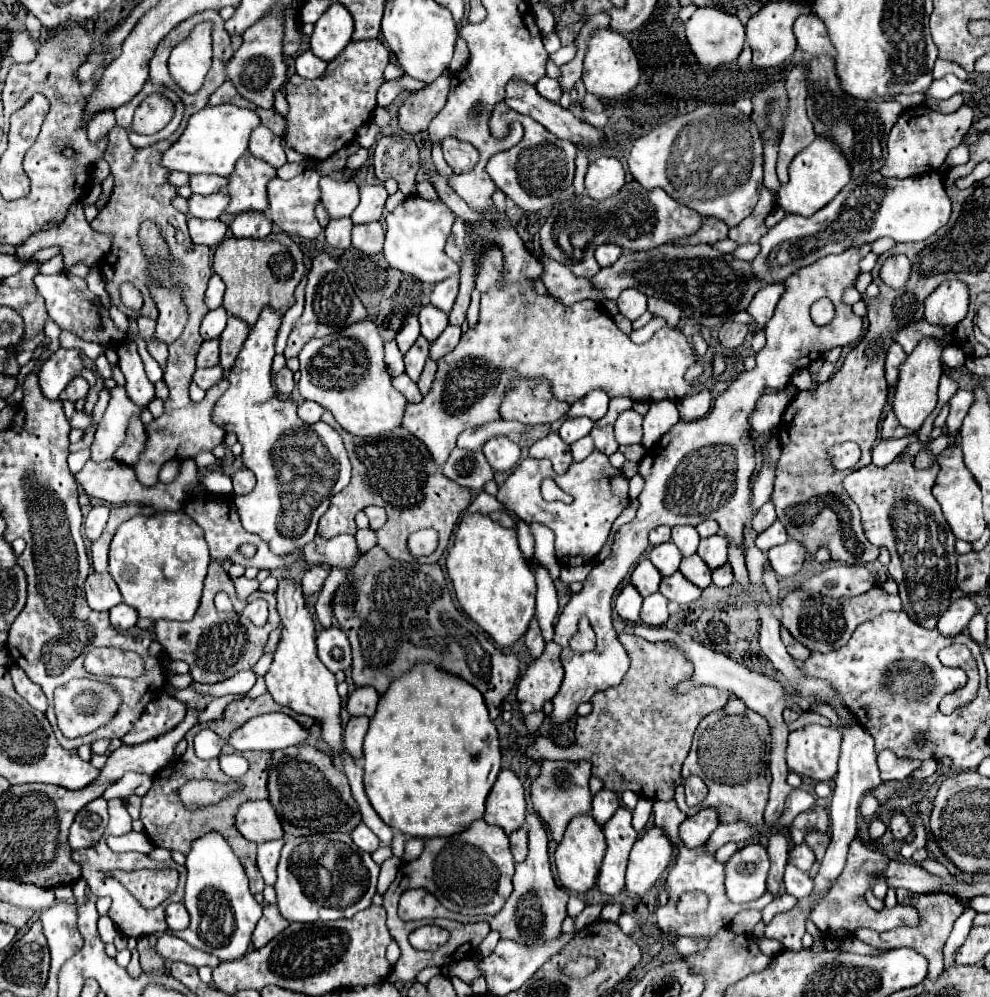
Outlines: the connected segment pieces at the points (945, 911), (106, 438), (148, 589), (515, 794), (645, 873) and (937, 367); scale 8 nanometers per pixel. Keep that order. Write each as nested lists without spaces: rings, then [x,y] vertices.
[[[899,889],[899,901],[901,903],[909,903],[909,905],[915,905],[919,909],[919,915],[921,915],[921,925],[919,927],[897,927],[897,929],[891,929],[891,931],[883,931],[883,933],[875,933],[875,931],[869,931],[869,929],[859,929],[855,935],[877,947],[877,949],[897,949],[897,947],[909,947],[921,955],[925,955],[929,959],[929,979],[937,979],[943,971],[943,947],[945,947],[945,941],[949,937],[949,933],[953,931],[953,923],[955,919],[963,913],[965,909],[965,903],[957,897],[957,895],[949,895],[949,893],[931,893],[931,895],[915,895],[915,893],[909,893],[909,891],[901,891]]]
[[[124,386],[113,387],[109,389],[109,393],[111,399],[95,431],[95,441],[91,447],[93,461],[111,459],[113,453],[123,445],[131,417],[137,417],[143,411],[143,407],[135,407],[135,403],[131,403]]]
[[[183,511],[155,513],[151,517],[145,517],[145,515],[133,517],[131,521],[125,521],[119,525],[109,547],[109,573],[119,585],[123,603],[131,605],[139,613],[139,617],[149,617],[155,621],[193,619],[199,607],[201,589],[207,575],[207,565],[209,565],[209,547],[203,539],[203,529]]]
[[[503,769],[487,797],[487,809],[485,817],[487,823],[499,825],[505,829],[505,833],[513,833],[519,829],[525,821],[525,793],[523,793],[523,783],[519,777]]]
[[[657,825],[649,827],[631,849],[627,889],[633,893],[647,893],[673,863],[673,857],[673,843],[669,841],[665,829]]]
[[[923,339],[923,343],[919,343],[915,347],[915,351],[907,357],[907,361],[901,365],[901,375],[899,375],[899,383],[895,389],[895,399],[893,399],[893,413],[897,417],[897,421],[907,427],[913,429],[913,433],[917,433],[923,425],[923,421],[929,417],[929,413],[935,409],[937,405],[937,385],[939,385],[939,377],[941,377],[941,351],[943,345],[935,339]]]

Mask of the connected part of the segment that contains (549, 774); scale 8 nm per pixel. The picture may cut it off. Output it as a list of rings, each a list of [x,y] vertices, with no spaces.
[[[551,761],[551,763],[541,763],[541,773],[539,777],[533,779],[531,783],[531,803],[541,821],[549,827],[551,837],[555,843],[563,839],[565,827],[575,815],[583,815],[591,811],[591,793],[589,793],[589,777],[591,777],[591,763],[579,761]]]

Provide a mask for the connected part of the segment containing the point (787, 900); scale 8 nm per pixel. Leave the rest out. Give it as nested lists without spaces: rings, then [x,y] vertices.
[[[791,895],[777,897],[777,899],[773,899],[773,901],[761,911],[761,913],[763,913],[763,919],[761,919],[761,921],[767,925],[767,923],[773,919],[775,913],[787,913],[787,911],[791,911],[795,905],[797,905],[797,899],[791,897]]]

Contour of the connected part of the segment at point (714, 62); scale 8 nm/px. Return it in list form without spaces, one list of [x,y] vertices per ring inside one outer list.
[[[699,7],[693,13],[693,17],[685,23],[685,37],[687,37],[689,49],[691,49],[693,57],[697,59],[697,63],[701,63],[703,67],[715,69],[719,65],[731,63],[743,51],[745,27],[733,15],[727,15],[727,13],[713,9],[713,7]]]

